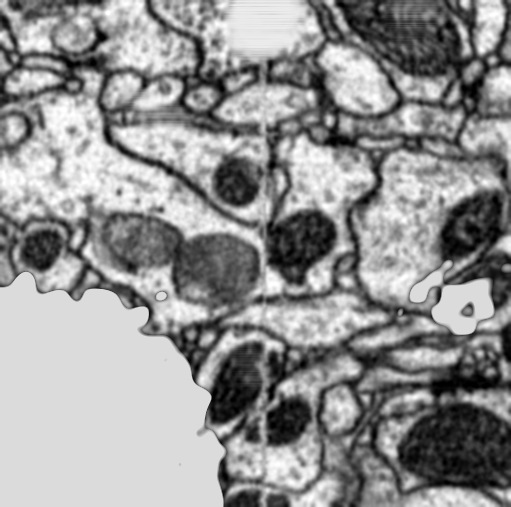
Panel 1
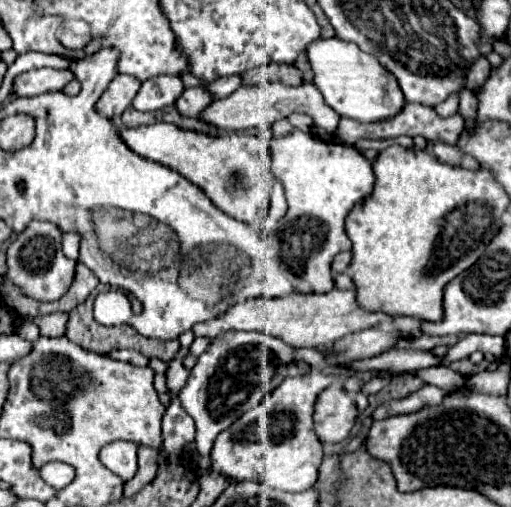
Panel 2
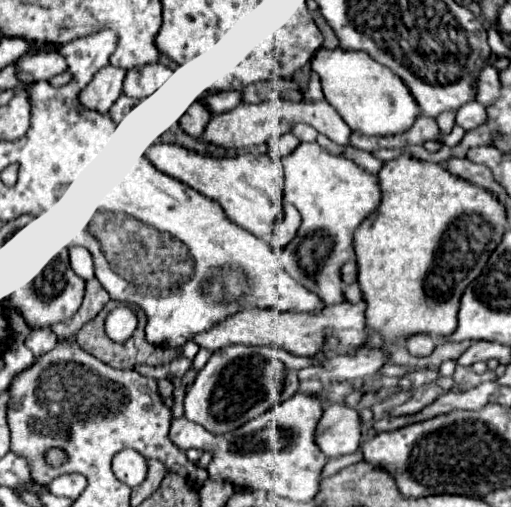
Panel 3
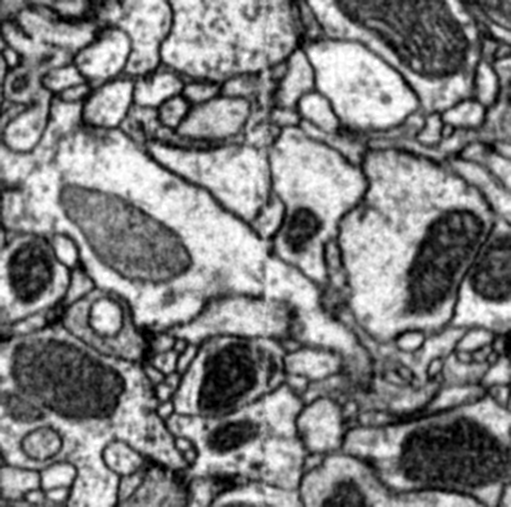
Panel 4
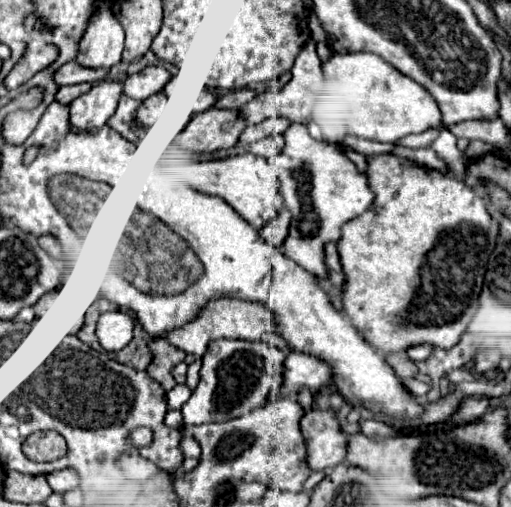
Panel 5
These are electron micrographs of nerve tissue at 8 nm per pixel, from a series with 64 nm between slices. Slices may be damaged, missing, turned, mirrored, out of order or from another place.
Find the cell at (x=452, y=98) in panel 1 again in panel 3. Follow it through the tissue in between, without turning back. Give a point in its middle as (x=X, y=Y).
(x=447, y=122)

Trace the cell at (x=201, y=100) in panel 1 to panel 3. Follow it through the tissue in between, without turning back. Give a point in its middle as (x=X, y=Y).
(x=192, y=124)

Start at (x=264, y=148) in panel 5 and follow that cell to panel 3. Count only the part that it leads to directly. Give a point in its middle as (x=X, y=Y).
(x=278, y=148)

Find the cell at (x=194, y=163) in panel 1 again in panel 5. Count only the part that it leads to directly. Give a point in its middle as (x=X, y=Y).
(x=248, y=183)

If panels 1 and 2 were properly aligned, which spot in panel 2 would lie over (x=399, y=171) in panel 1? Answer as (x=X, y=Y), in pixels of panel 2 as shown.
(x=399, y=171)

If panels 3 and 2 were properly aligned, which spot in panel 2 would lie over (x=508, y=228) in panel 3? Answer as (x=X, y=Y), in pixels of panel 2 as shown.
(x=501, y=221)

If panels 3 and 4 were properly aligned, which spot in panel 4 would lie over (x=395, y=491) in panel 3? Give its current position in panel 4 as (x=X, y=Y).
(x=388, y=483)

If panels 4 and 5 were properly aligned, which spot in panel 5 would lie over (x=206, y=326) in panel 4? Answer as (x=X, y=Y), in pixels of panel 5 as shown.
(x=216, y=333)

